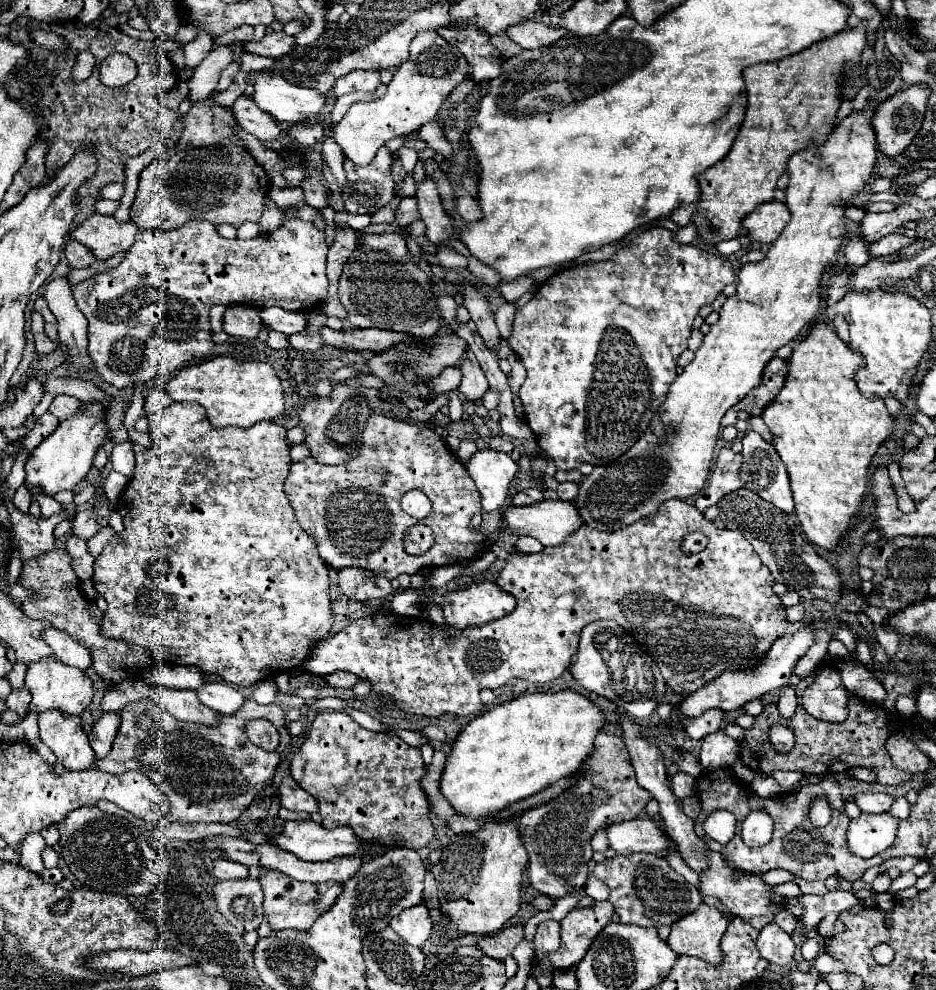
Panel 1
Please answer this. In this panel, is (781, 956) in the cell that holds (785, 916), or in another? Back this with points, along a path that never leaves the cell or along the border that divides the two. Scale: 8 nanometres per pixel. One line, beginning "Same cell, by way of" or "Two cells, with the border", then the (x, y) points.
Two cells, with the border (774, 921), (784, 932), (791, 935)

